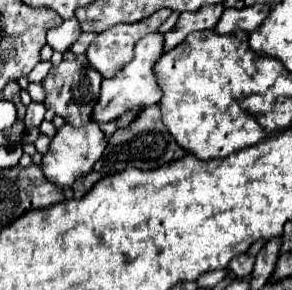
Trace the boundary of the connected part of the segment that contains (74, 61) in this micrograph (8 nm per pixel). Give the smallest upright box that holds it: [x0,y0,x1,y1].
[42,52,102,126]

